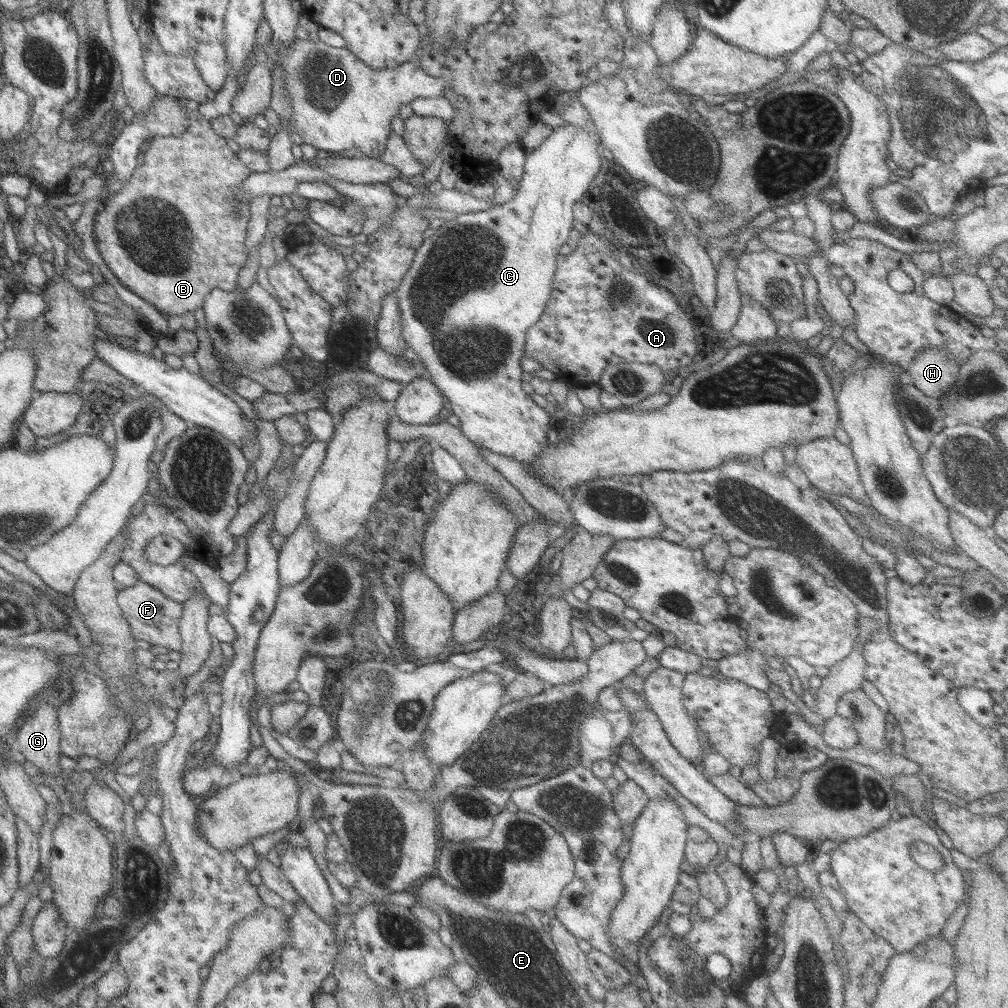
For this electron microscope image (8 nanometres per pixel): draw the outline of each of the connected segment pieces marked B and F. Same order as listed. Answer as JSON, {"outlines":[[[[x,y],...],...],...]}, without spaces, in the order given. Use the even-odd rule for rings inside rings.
{"outlines":[[[[183,99],[178,105],[187,117],[188,127],[179,136],[156,136],[143,146],[143,162],[136,164],[126,183],[103,201],[92,224],[96,250],[111,274],[164,316],[181,316],[202,308],[204,297],[212,289],[233,291],[239,269],[248,258],[244,245],[250,217],[248,200],[237,198],[236,190],[250,170],[236,157],[231,142],[215,134],[210,122],[194,106]]],[[[137,581],[133,586],[127,586],[116,594],[117,606],[127,621],[131,636],[135,640],[143,640],[151,646],[161,646],[168,651],[177,652],[180,647],[178,620],[181,616],[182,604],[165,598],[158,590],[144,582]]]]}

